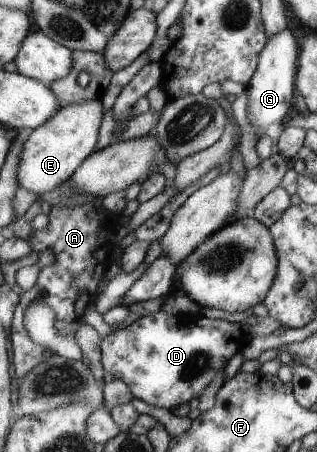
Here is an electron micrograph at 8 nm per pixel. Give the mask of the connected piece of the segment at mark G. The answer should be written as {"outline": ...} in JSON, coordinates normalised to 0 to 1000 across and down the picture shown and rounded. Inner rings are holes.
{"outline":[[[905,60],[899,69],[883,69],[874,77],[845,84],[845,93],[823,117],[811,157],[776,190],[779,259],[789,265],[801,296],[823,290],[836,292],[861,268],[890,268],[893,272],[927,248],[931,197],[943,157],[946,95],[931,82],[931,73]]]}

